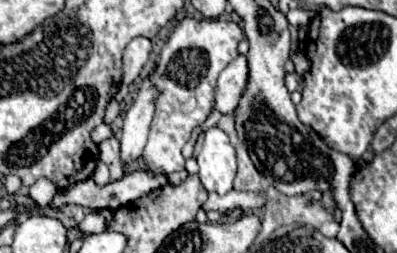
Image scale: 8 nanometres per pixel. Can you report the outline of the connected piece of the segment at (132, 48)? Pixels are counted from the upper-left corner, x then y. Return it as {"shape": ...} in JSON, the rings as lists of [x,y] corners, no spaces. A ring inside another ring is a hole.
{"shape":[[[134,38],[128,46],[126,46],[126,52],[124,52],[124,74],[122,74],[122,82],[124,84],[130,84],[134,82],[144,64],[150,60],[150,52],[152,52],[152,42],[148,38]]]}

